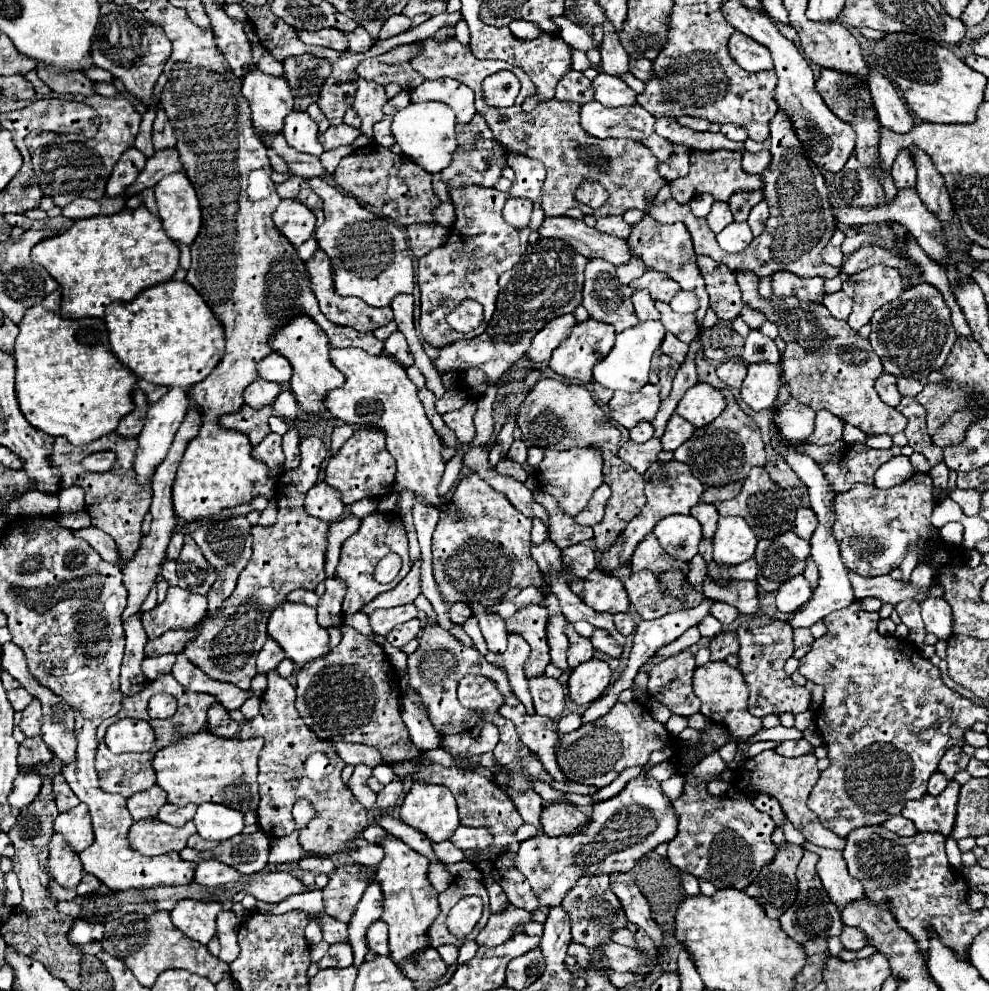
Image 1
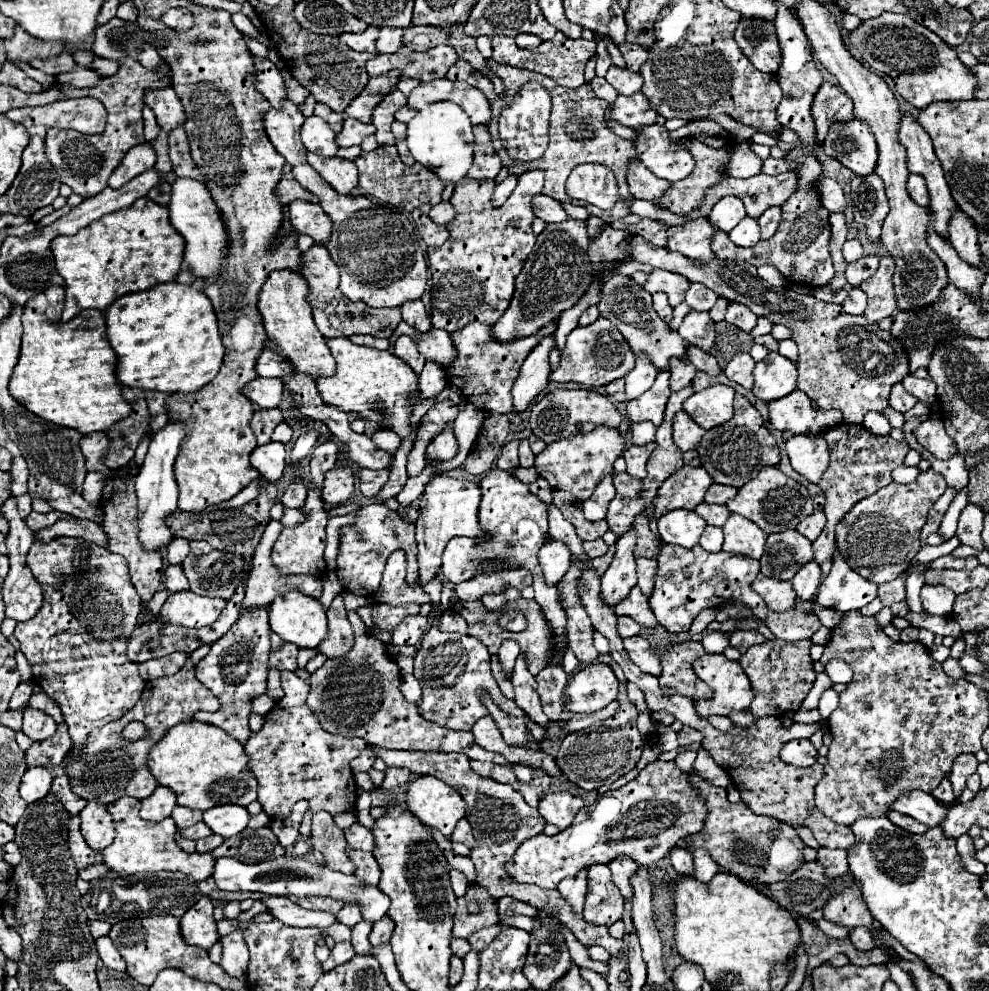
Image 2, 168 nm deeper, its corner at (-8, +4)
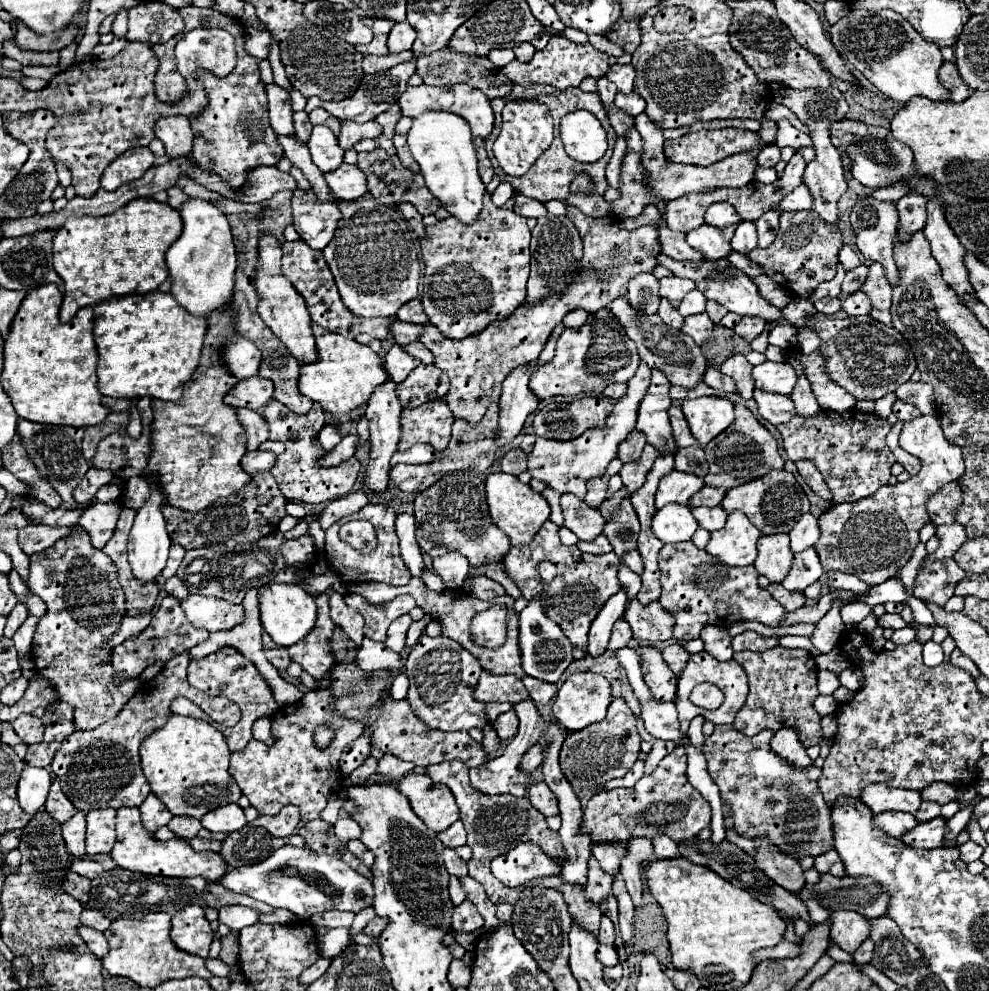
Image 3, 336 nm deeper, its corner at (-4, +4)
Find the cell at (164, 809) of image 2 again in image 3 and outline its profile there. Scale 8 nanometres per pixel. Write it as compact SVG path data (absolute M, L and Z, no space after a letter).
M149 794L143 802L143 806L139 806L139 810L141 810L141 824L149 832L155 832L161 826L167 826L167 822L173 818L173 814L169 810L165 810L163 802L155 794Z

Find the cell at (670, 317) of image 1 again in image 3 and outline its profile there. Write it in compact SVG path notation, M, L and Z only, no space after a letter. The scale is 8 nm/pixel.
M705 312L703 314L695 314L695 316L687 316L685 324L681 328L681 332L691 336L697 346L701 346L709 338L711 330L713 330L713 322L709 320L709 316Z

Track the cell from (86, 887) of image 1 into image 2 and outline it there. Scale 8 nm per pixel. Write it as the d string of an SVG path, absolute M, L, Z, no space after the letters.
M95 862L87 870L79 870L79 878L93 880L93 878L101 878L105 872L107 872L107 866L103 862Z

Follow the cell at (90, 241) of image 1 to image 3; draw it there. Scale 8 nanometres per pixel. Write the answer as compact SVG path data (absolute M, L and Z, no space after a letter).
M137 198L103 218L71 218L53 238L53 268L63 280L65 294L59 318L69 322L83 306L99 304L113 296L147 294L169 276L165 252L181 236L181 216L169 204Z

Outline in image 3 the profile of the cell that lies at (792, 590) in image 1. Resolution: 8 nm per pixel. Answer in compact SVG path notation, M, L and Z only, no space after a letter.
M807 548L807 550L795 554L791 572L787 574L787 578L781 584L787 590L803 592L807 586L817 582L821 576L823 576L823 568L821 568L817 550L815 548Z

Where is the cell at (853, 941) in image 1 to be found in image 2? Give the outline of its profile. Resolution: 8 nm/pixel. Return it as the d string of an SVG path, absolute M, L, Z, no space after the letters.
M855 928L855 930L851 930L849 938L851 938L853 946L861 952L867 952L867 950L875 948L875 938L873 938L869 928Z

